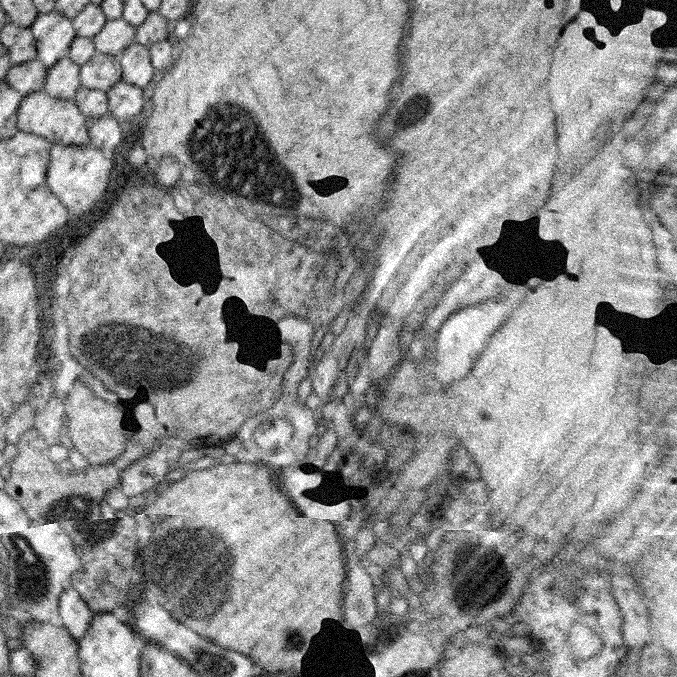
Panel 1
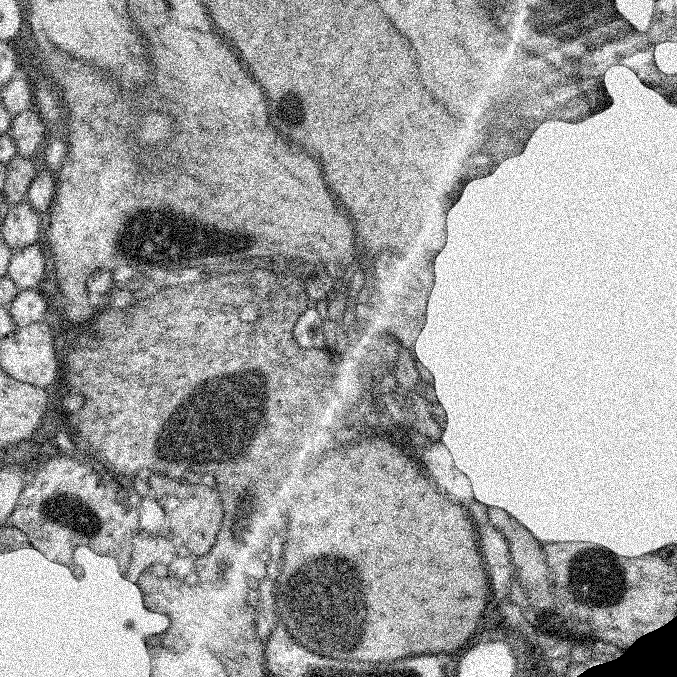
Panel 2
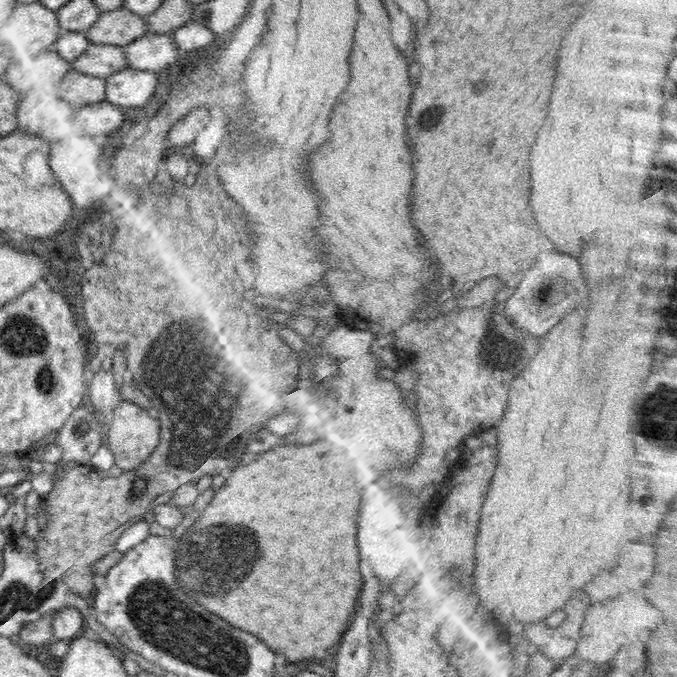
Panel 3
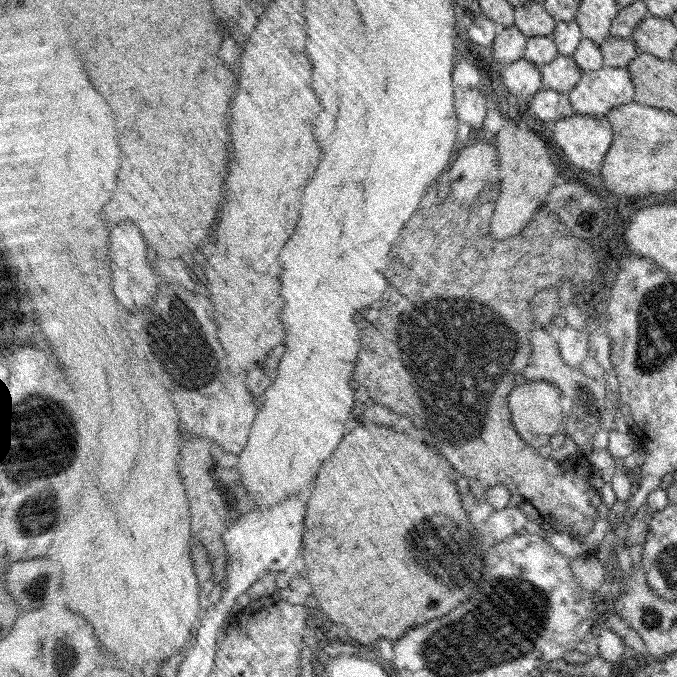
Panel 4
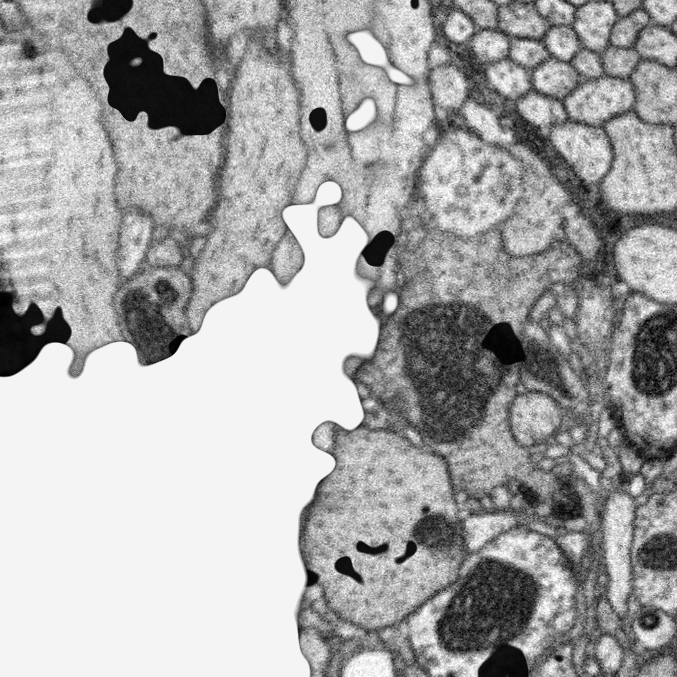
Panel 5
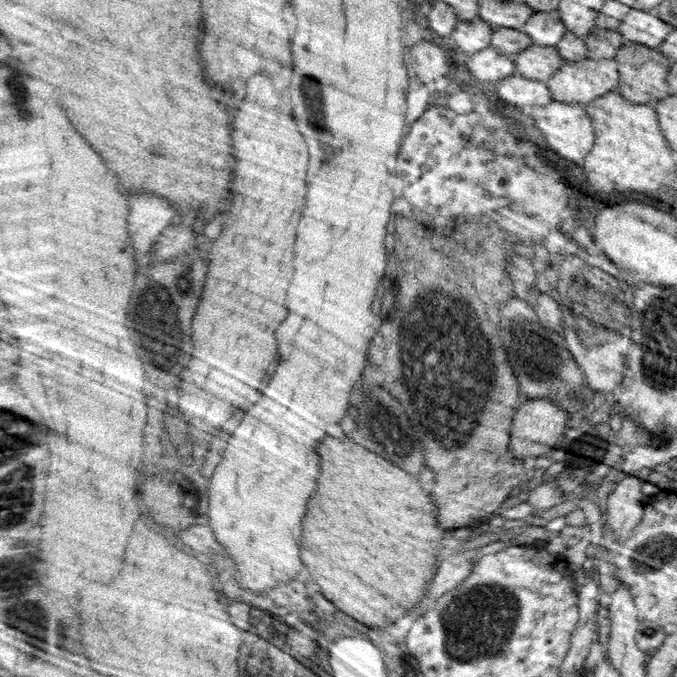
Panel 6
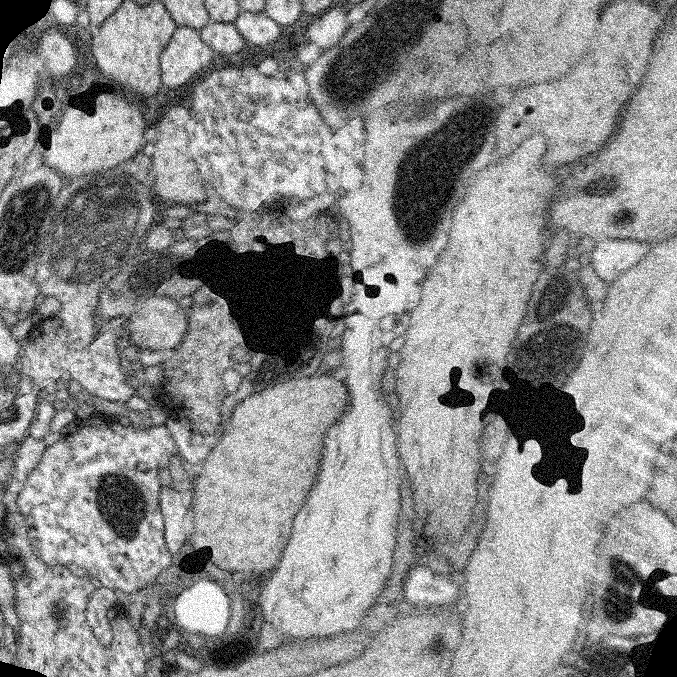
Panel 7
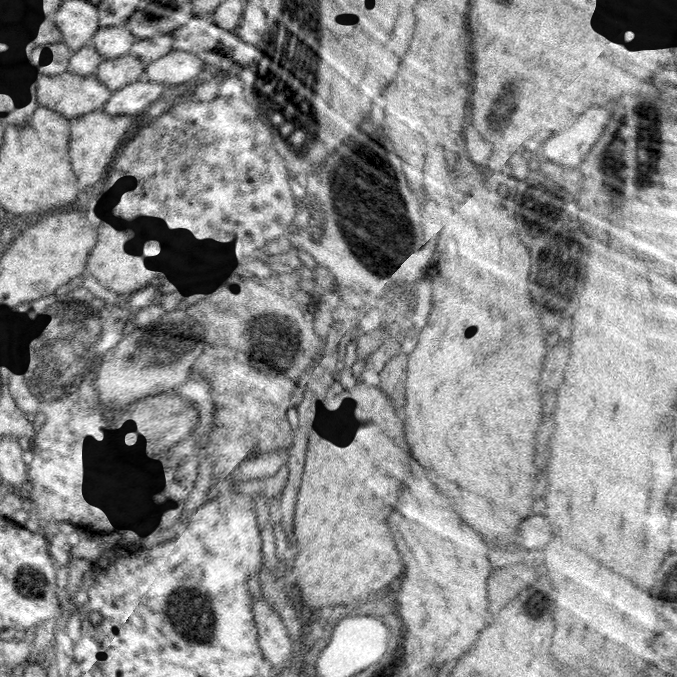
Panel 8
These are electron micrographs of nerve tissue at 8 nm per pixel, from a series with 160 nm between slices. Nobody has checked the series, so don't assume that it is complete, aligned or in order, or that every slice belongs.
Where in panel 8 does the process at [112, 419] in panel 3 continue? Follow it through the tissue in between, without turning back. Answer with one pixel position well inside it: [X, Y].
[155, 423]

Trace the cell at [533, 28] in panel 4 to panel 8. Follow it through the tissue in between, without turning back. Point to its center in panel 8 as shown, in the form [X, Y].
[163, 13]

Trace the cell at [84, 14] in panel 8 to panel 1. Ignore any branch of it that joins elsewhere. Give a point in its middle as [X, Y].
[53, 33]

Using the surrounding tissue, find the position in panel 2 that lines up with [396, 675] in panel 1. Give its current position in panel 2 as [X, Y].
[563, 569]

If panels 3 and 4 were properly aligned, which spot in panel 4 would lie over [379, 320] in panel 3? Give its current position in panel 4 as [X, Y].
[270, 322]

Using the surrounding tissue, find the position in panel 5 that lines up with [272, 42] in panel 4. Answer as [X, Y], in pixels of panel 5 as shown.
[268, 37]

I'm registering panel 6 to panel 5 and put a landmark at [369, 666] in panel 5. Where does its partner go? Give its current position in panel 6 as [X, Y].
[368, 668]

